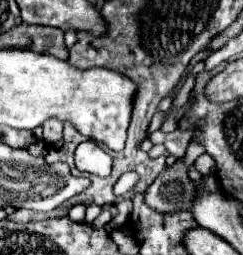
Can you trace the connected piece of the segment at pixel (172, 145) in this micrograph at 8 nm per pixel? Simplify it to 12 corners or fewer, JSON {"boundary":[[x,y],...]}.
{"boundary":[[157,130],[149,140],[163,144],[171,156],[183,160],[193,130],[169,134]]}

